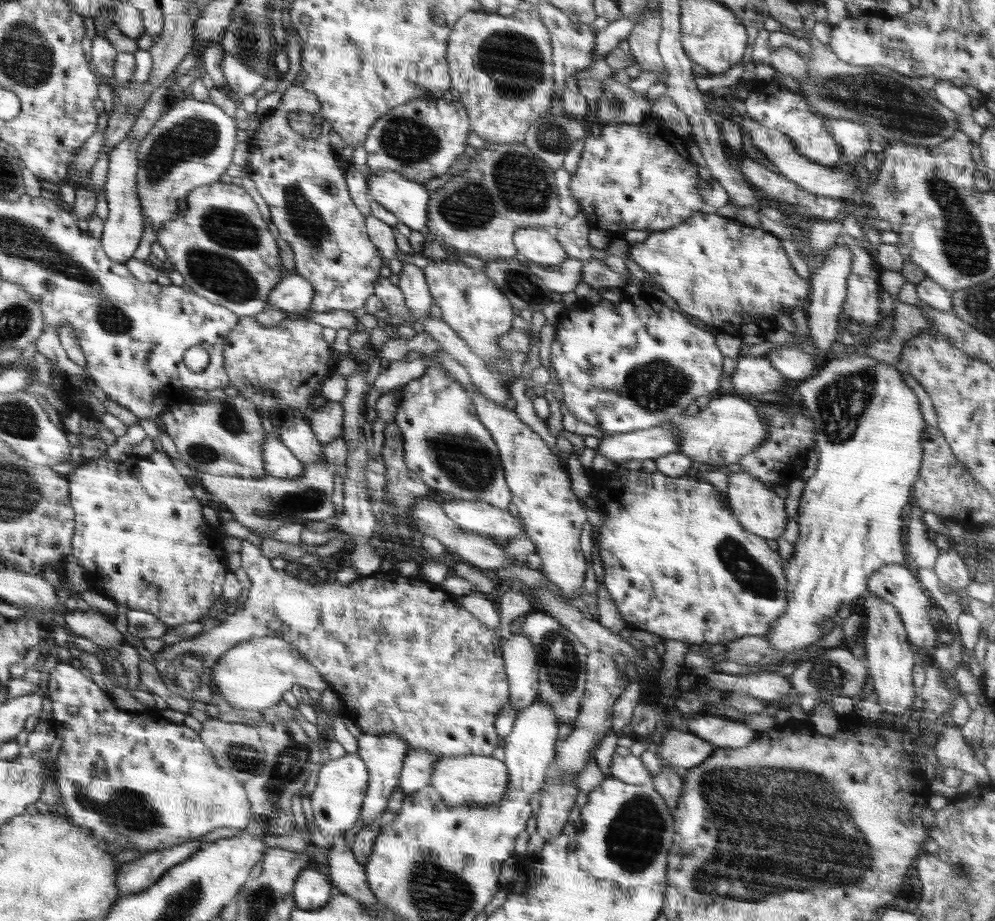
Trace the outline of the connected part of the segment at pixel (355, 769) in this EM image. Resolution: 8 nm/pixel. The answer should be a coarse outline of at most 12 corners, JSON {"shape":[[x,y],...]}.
{"shape":[[358,753],[321,763],[310,796],[329,840],[354,828],[368,769]]}

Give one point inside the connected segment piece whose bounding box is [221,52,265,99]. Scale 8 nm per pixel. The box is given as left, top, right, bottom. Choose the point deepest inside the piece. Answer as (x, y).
(240, 79)

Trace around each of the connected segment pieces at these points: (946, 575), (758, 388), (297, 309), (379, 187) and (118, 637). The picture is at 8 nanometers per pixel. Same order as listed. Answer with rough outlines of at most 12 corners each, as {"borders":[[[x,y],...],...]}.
{"borders":[[[960,548],[940,550],[939,582],[965,592],[972,579]],[[765,355],[737,360],[736,395],[782,391],[793,381]],[[295,272],[273,288],[267,304],[286,313],[308,310],[312,283]],[[396,172],[368,176],[370,200],[414,231],[429,191]],[[72,611],[73,632],[108,648],[125,644],[113,619],[100,611]]]}

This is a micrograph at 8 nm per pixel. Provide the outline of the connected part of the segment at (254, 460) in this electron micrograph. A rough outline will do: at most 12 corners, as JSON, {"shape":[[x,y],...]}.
{"shape":[[242,395],[158,416],[190,469],[265,477],[268,432]]}

